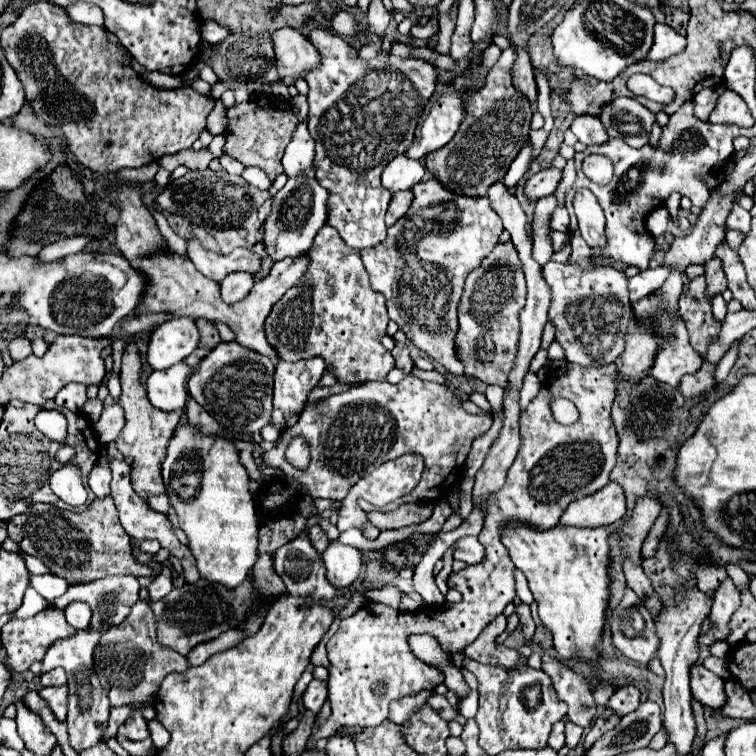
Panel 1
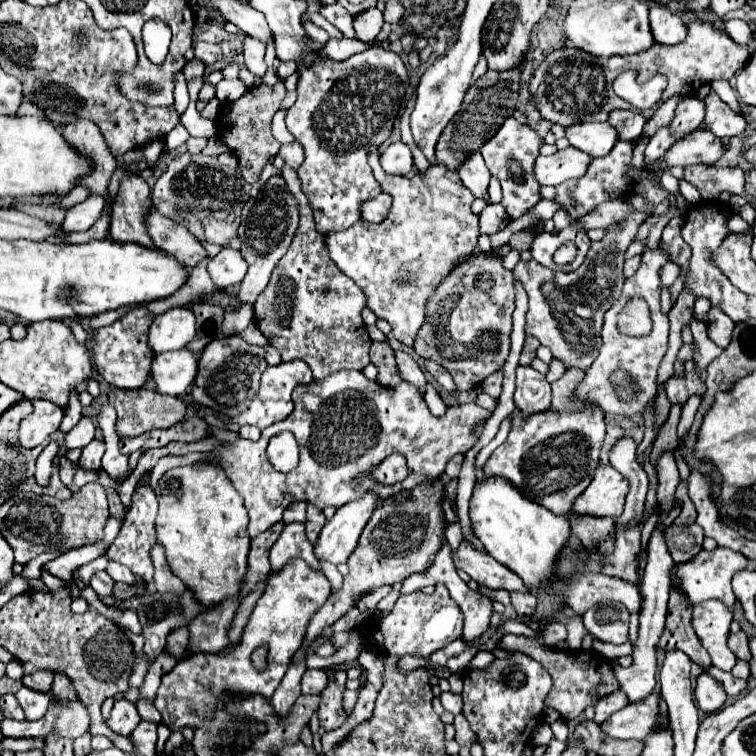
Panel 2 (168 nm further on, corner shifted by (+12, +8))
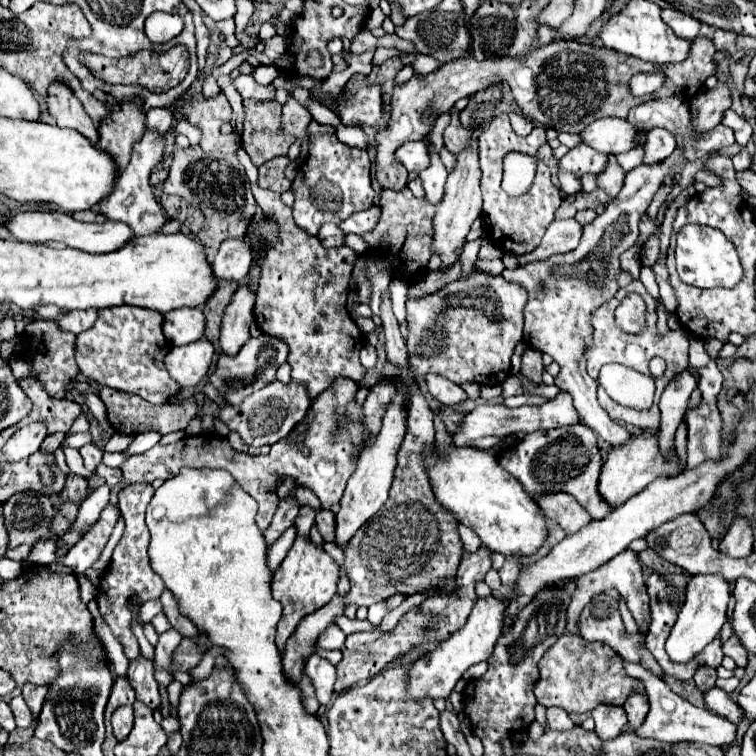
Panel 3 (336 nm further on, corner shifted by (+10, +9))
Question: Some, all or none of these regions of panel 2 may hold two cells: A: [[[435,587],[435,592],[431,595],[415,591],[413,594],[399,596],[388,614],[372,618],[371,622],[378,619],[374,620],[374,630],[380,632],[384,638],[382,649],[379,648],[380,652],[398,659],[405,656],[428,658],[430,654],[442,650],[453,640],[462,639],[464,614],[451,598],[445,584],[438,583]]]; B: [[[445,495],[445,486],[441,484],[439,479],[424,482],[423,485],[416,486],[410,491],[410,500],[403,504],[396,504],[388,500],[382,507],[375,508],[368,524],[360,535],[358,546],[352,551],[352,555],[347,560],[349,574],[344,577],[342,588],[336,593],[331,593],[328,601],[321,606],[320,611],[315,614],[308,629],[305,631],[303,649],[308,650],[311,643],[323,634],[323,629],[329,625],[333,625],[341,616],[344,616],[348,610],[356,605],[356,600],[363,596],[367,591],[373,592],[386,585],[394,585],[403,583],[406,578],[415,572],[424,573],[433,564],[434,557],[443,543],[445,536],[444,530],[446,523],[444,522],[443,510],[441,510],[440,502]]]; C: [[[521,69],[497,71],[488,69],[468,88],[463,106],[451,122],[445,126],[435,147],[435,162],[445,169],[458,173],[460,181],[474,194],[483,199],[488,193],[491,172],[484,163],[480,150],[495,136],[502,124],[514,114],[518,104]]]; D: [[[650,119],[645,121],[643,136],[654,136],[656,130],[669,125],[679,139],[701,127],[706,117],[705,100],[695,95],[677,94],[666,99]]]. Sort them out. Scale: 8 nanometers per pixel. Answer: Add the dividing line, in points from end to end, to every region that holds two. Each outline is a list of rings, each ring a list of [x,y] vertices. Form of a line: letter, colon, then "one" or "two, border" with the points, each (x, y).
A: one
B: one
C: two, border (479, 151), (476, 151), (469, 157), (459, 167), (458, 172)
D: two, border (689, 96), (682, 100), (675, 108), (674, 116), (669, 124)

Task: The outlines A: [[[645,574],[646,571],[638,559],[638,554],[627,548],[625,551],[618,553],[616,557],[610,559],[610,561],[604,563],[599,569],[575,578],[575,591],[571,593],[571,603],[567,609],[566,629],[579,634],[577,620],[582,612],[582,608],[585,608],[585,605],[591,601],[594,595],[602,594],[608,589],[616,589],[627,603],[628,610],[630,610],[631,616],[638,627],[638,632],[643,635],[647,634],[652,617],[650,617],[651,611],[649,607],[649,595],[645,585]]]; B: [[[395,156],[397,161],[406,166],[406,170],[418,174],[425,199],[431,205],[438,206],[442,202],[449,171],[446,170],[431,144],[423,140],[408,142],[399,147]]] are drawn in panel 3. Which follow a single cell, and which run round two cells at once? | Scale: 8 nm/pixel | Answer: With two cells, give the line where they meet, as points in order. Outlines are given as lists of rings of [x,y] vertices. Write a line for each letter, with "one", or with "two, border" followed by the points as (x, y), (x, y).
A: one
B: two, border (427, 143), (430, 162), (418, 174)

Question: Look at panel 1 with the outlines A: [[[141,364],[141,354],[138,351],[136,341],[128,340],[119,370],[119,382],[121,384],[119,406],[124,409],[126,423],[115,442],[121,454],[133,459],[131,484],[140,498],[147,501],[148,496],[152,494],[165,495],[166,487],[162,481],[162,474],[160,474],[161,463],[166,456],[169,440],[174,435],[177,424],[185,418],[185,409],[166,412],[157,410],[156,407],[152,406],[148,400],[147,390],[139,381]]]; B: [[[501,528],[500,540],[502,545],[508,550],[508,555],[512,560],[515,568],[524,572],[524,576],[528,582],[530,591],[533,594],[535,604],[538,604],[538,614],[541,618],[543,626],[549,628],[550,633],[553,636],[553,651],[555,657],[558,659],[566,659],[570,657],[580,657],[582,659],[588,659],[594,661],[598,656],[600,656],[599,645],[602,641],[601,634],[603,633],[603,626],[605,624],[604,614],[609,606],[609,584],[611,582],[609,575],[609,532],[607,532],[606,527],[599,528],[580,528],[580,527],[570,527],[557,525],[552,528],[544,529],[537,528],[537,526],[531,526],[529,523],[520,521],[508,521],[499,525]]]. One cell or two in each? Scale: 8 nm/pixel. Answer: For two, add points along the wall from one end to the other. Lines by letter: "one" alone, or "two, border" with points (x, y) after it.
A: one
B: one

